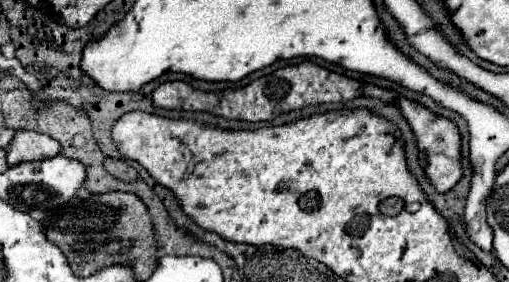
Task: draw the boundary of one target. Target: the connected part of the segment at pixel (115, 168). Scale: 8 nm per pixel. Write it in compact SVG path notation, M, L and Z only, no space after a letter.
M105 158L105 170L111 174L111 176L115 176L115 178L119 178L119 180L123 180L123 182L131 182L131 180L137 180L137 170L131 170L123 160L115 160L115 158Z

